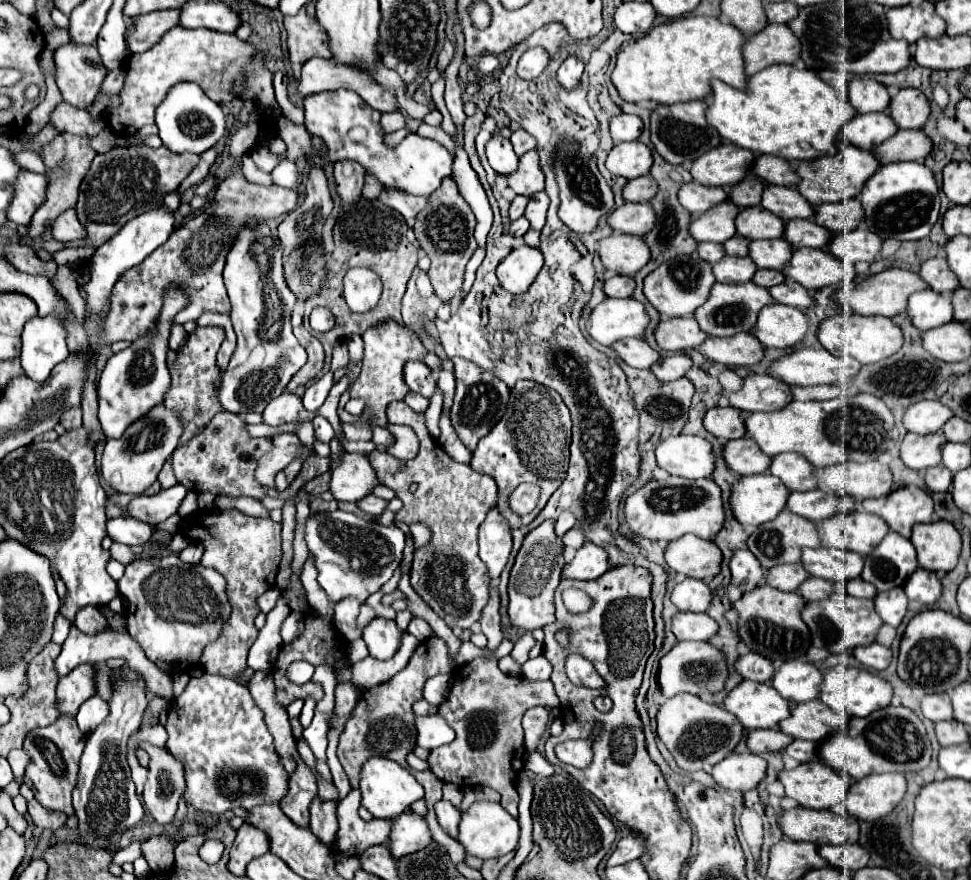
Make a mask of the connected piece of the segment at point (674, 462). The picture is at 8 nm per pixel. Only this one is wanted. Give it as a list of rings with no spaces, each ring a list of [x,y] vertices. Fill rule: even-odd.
[[[669,436],[655,448],[657,466],[683,478],[707,478],[713,472],[711,444],[699,436]]]

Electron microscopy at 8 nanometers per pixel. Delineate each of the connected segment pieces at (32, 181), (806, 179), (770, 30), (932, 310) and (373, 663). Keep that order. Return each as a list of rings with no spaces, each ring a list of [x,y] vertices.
[[[21,170],[15,180],[15,196],[7,208],[7,218],[17,224],[29,224],[35,208],[45,200],[47,178],[29,170]]]
[[[837,142],[839,154],[835,156],[823,156],[817,160],[809,160],[809,162],[799,162],[797,166],[797,174],[801,178],[801,182],[797,184],[797,192],[809,200],[811,206],[823,204],[823,202],[841,202],[853,196],[859,196],[863,184],[867,178],[871,178],[875,174],[875,170],[879,168],[877,158],[861,148],[855,148],[853,144]]]
[[[767,24],[761,32],[745,38],[745,74],[753,76],[771,64],[793,64],[799,60],[799,48],[799,40],[787,24]]]
[[[925,288],[925,290],[909,296],[907,316],[915,324],[915,328],[919,328],[921,332],[937,328],[937,326],[953,320],[951,300],[943,294],[933,292],[931,288]]]
[[[405,632],[402,635],[401,644],[395,652],[393,658],[386,661],[378,661],[371,656],[367,656],[365,660],[353,664],[353,686],[359,690],[369,690],[373,686],[379,686],[383,682],[387,682],[389,678],[393,678],[401,668],[407,666],[407,660],[411,658],[413,650],[419,646],[421,642],[412,634]]]

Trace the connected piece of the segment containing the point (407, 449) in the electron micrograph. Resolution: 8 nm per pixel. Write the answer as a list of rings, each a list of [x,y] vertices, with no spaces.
[[[388,424],[387,429],[397,440],[397,444],[389,447],[387,452],[400,460],[413,459],[419,450],[419,442],[416,434],[408,426]]]

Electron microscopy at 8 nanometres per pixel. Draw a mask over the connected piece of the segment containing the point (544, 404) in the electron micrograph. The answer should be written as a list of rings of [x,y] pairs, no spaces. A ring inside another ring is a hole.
[[[521,380],[513,390],[507,404],[505,416],[499,424],[479,440],[479,448],[473,452],[471,466],[482,474],[494,478],[499,492],[498,509],[508,520],[509,526],[527,526],[547,504],[549,496],[561,486],[569,466],[569,444],[571,444],[571,418],[561,396],[531,380]],[[523,482],[535,482],[541,486],[541,498],[537,508],[527,516],[511,514],[508,500],[514,489]]]

